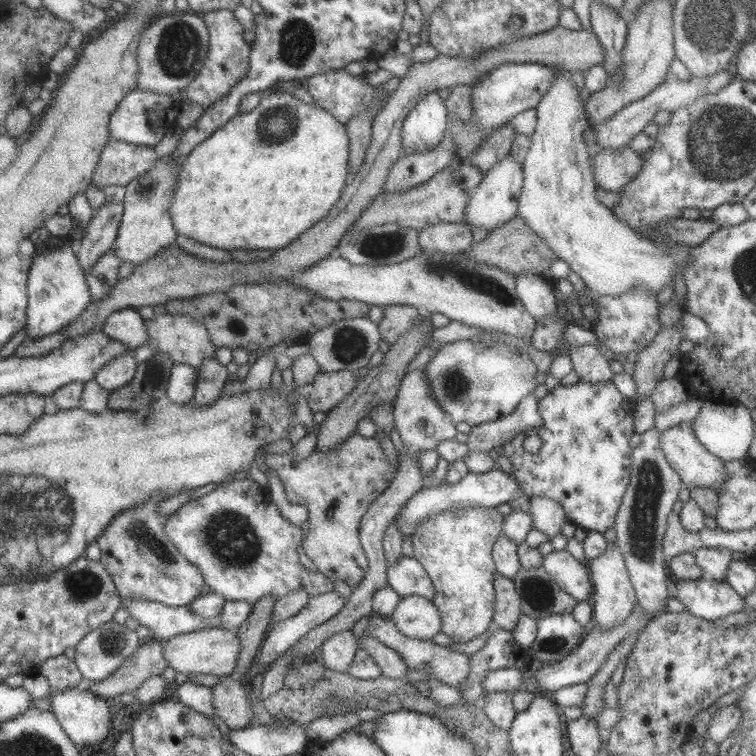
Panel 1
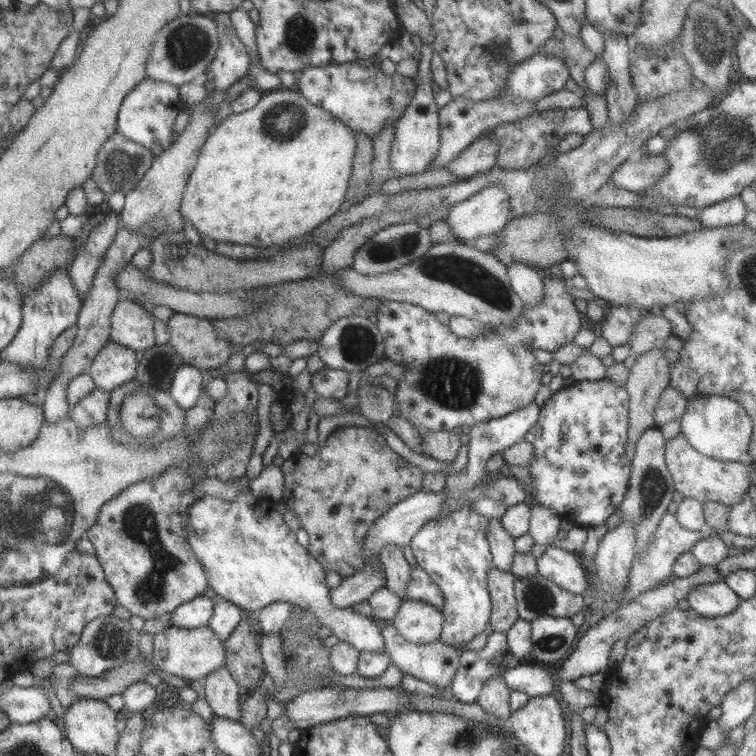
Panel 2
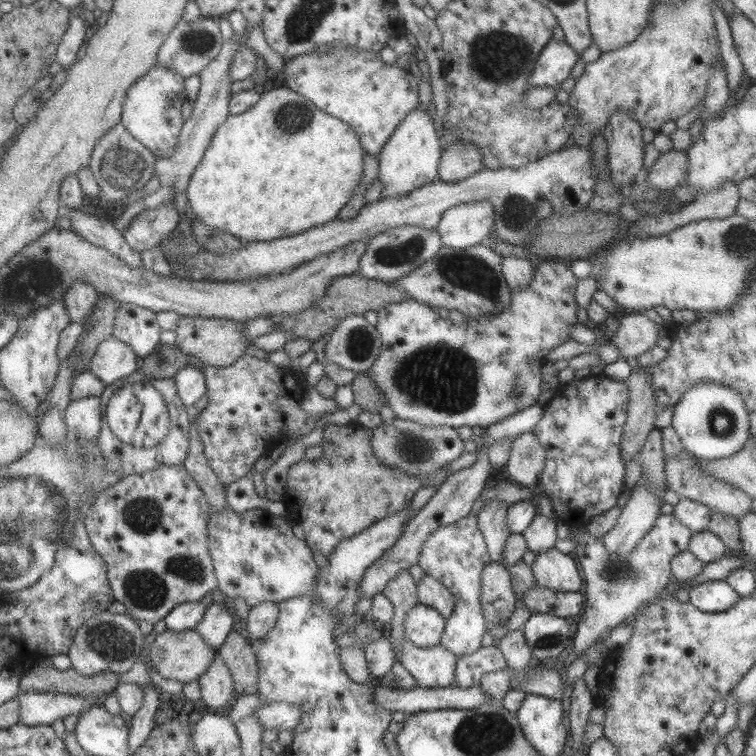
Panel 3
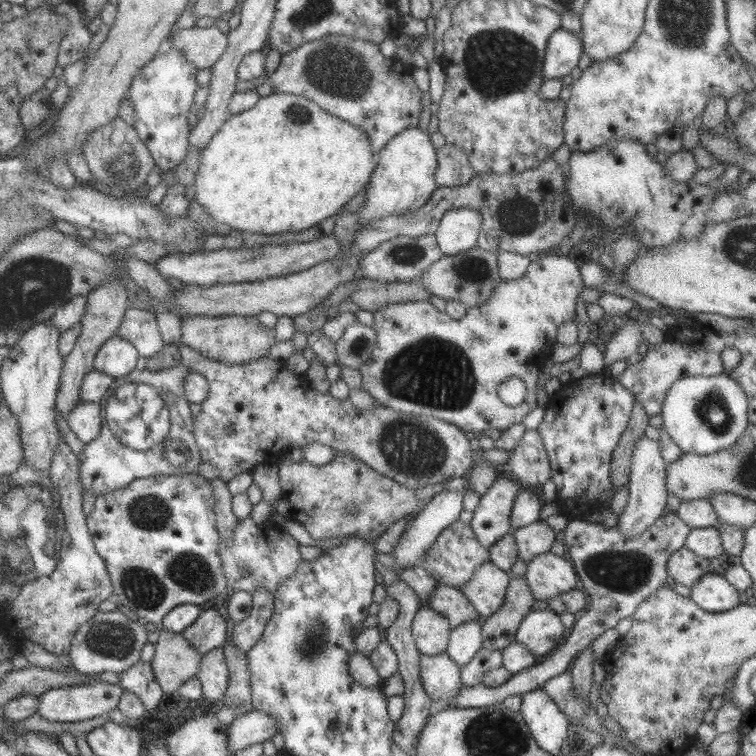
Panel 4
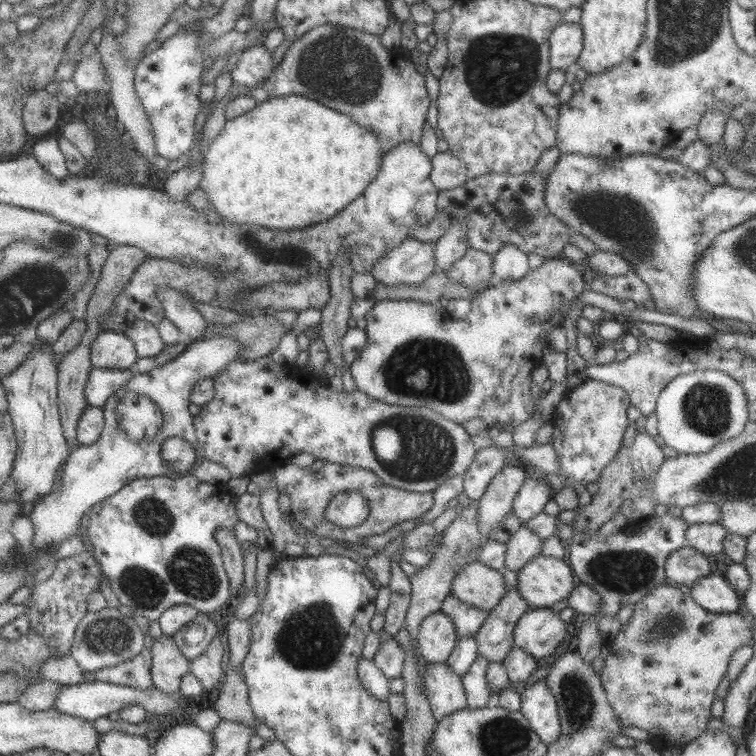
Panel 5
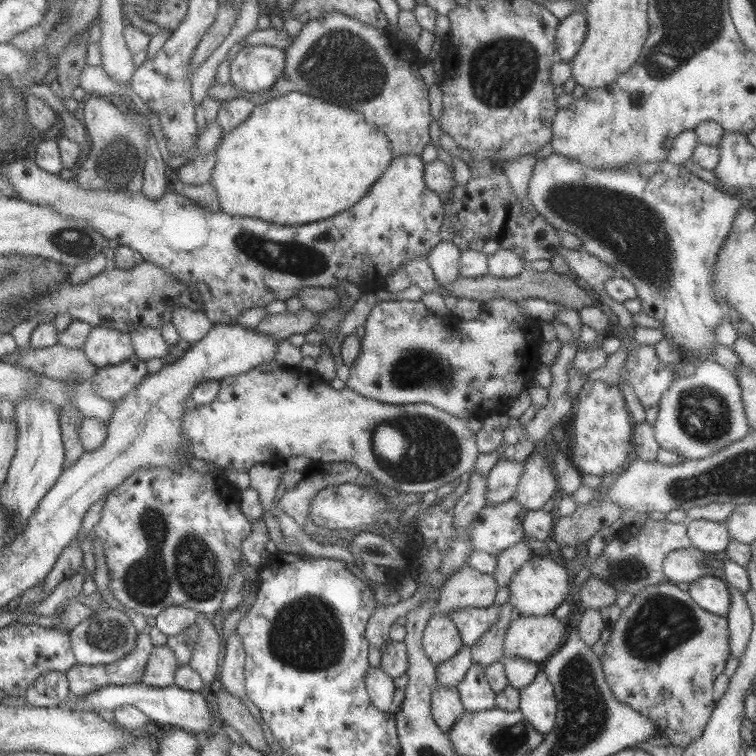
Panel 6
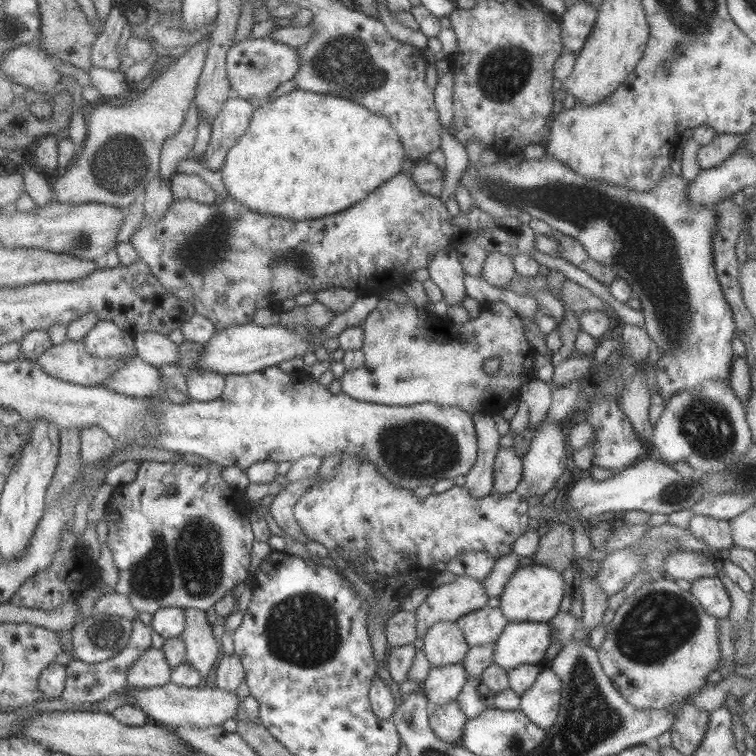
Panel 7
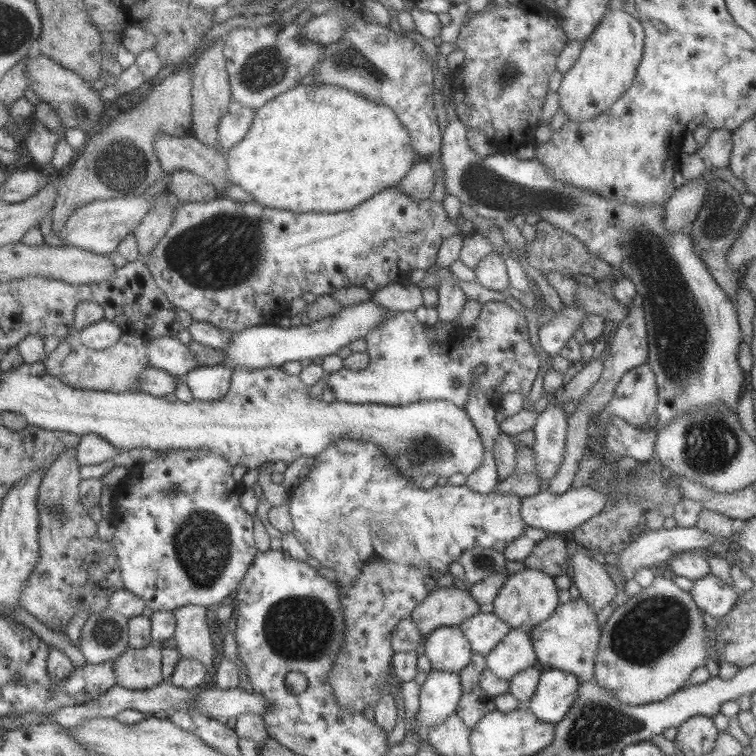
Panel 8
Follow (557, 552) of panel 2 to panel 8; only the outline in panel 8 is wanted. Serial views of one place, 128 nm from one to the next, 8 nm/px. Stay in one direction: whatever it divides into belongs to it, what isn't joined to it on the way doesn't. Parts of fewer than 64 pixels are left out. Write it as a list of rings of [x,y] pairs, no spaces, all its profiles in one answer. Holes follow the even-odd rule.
[[[525,568],[521,572],[512,574],[493,601],[493,614],[496,614],[504,623],[508,623],[511,628],[530,632],[537,624],[542,623],[544,620],[549,620],[560,605],[559,588],[554,580],[554,577],[532,568]]]

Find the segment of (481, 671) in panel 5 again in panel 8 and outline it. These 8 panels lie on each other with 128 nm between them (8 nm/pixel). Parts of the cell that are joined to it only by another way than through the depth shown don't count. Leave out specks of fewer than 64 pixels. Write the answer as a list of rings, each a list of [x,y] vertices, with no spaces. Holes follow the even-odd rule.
[[[478,684],[474,689],[463,693],[455,713],[462,718],[464,725],[472,730],[488,712],[494,710],[495,697],[488,695]]]

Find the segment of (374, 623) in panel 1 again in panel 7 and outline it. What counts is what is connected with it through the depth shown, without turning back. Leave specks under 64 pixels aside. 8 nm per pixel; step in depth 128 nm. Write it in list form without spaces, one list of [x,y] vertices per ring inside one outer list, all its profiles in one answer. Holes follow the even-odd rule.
[[[452,700],[447,704],[432,707],[429,714],[429,725],[438,738],[452,745],[462,745],[462,731],[469,719],[460,709],[457,700]]]

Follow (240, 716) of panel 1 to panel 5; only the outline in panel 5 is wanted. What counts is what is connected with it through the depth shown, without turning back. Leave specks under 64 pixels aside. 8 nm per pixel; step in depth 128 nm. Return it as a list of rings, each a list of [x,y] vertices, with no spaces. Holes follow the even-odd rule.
[[[216,636],[205,654],[190,662],[190,673],[200,679],[206,691],[220,687],[223,682],[222,660],[224,660],[224,644],[222,638]]]

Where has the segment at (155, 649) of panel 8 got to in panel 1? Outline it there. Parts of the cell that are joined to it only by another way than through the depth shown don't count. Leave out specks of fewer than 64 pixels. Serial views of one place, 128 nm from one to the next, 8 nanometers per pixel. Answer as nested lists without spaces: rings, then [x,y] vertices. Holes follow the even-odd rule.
[[[222,627],[179,635],[168,641],[154,639],[154,642],[163,644],[163,656],[168,666],[189,676],[199,673],[214,676],[235,675],[236,662],[242,651],[236,631],[226,630]]]

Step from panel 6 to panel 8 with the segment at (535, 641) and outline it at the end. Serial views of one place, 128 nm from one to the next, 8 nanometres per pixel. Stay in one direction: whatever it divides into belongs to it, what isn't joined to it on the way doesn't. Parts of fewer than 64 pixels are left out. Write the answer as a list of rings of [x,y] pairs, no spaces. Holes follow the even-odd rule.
[[[518,628],[510,633],[486,656],[487,668],[502,680],[512,680],[518,671],[537,664],[531,634]]]

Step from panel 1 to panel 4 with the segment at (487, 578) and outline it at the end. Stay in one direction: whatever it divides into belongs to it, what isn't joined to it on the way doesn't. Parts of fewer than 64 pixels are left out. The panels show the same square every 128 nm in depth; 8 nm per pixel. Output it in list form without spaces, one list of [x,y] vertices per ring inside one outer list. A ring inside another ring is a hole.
[[[459,520],[444,528],[427,552],[428,555],[421,564],[427,574],[430,574],[430,577],[433,577],[438,583],[459,589],[470,583],[474,572],[477,572],[482,564],[490,560],[489,550],[480,544],[474,535],[472,525]],[[470,620],[450,632],[446,653],[460,666],[468,664],[483,648],[482,622]]]

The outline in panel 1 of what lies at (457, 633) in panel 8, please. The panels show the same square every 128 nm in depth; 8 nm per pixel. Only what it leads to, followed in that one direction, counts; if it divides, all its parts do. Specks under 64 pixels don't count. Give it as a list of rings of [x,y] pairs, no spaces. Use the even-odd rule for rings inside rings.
[[[418,595],[402,597],[390,618],[409,639],[432,641],[443,626],[438,608]]]

